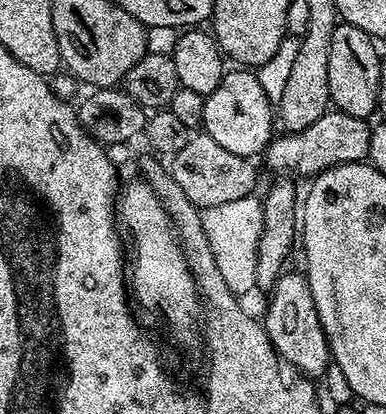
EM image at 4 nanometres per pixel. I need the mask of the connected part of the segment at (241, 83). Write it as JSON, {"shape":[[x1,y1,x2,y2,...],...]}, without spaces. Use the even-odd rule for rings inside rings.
{"shape":[[243,67,224,72,217,91,209,94,203,102,202,132,213,139,213,143,221,143,225,151,233,151,233,155,241,155,248,159,262,154,273,140,273,102,265,95,258,76]]}

